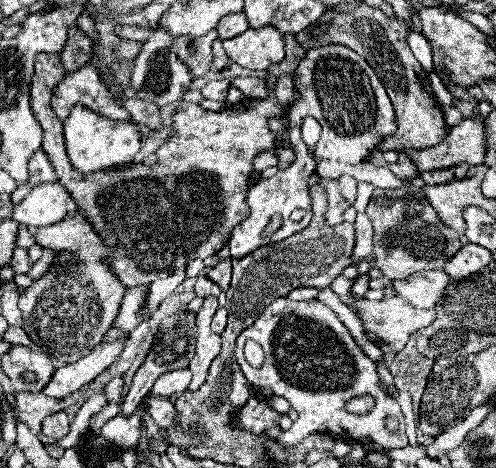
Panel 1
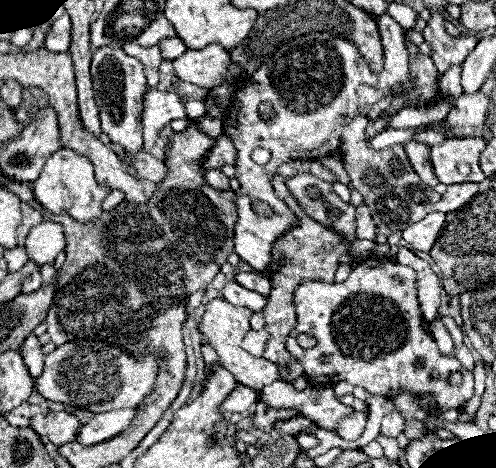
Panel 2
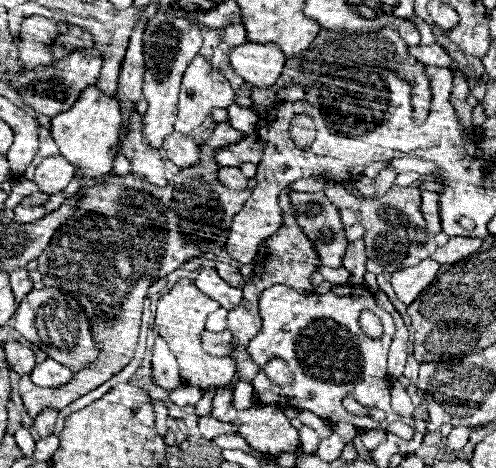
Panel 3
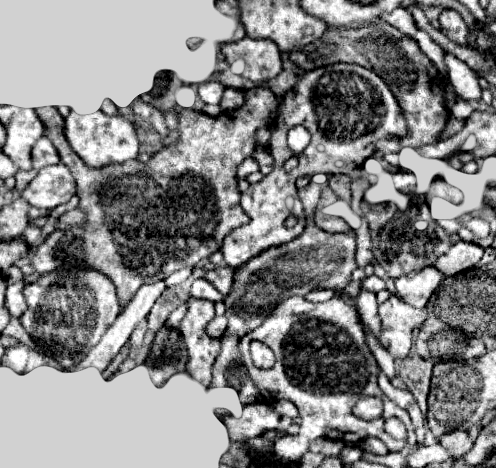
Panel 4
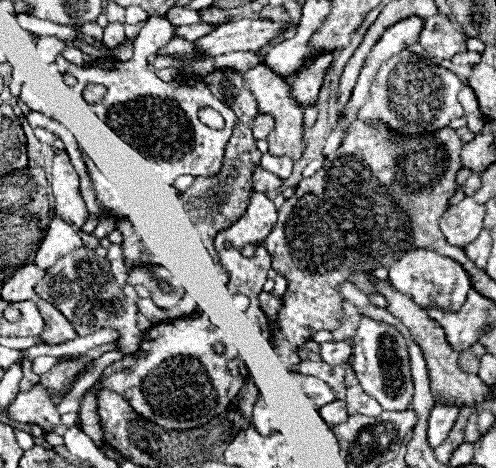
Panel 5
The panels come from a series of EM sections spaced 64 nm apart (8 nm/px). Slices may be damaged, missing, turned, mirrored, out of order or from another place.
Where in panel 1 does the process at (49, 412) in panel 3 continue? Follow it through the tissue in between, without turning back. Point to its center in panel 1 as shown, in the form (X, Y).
(57, 428)

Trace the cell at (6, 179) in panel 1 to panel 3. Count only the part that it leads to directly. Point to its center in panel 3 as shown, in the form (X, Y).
(0, 168)

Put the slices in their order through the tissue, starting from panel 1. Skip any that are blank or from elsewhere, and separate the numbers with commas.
1, 4, 5, 2, 3

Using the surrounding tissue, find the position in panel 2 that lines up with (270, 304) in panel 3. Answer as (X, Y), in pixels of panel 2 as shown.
(302, 300)

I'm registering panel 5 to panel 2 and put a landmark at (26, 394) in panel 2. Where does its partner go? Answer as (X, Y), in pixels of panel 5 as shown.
(473, 76)

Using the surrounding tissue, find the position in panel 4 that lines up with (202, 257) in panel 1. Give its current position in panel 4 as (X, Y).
(192, 262)

